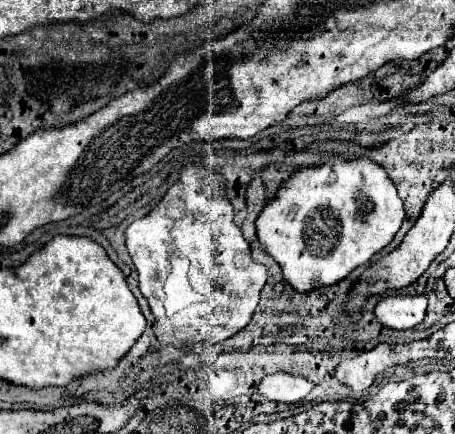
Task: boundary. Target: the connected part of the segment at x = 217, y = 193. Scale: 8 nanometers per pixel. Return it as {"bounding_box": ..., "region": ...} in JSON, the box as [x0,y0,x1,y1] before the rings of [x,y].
{"bounding_box":[127,165,267,347],"region":[[[189,165],[181,171],[181,177],[175,185],[171,185],[171,189],[167,191],[167,195],[161,199],[161,203],[149,213],[145,215],[143,219],[137,219],[133,221],[129,227],[127,227],[127,249],[129,249],[129,255],[131,255],[131,261],[137,269],[137,279],[139,279],[139,289],[143,293],[143,297],[147,299],[149,307],[151,307],[151,313],[155,317],[155,337],[165,343],[165,345],[173,345],[173,347],[179,347],[179,345],[191,345],[191,343],[221,343],[229,337],[233,337],[237,331],[241,331],[253,317],[253,311],[259,303],[259,293],[265,285],[265,279],[267,279],[267,269],[265,265],[261,263],[255,263],[251,259],[251,247],[249,243],[243,239],[241,235],[241,229],[235,225],[233,221],[233,207],[231,203],[225,199],[225,189],[223,189],[223,183],[215,183],[219,179],[215,179],[215,171],[207,171],[205,167],[201,165]]]}

